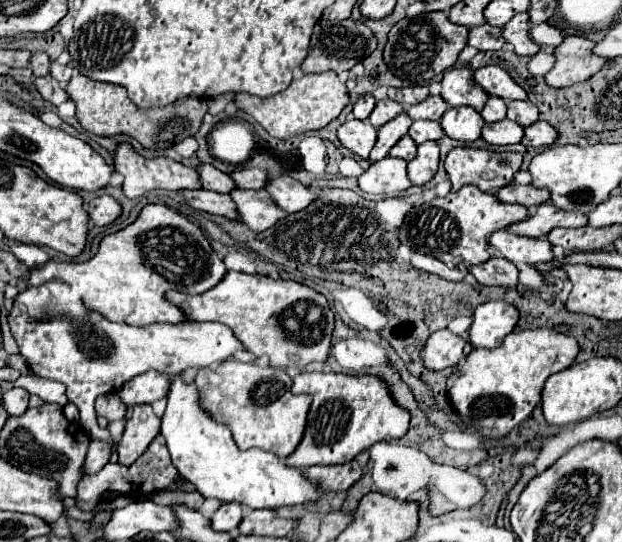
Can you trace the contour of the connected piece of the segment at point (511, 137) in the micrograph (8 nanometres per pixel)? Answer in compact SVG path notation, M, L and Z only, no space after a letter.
M501 119L495 123L487 123L483 127L483 139L491 145L509 145L509 143L521 143L525 133L525 127L519 127L519 123L511 119Z

